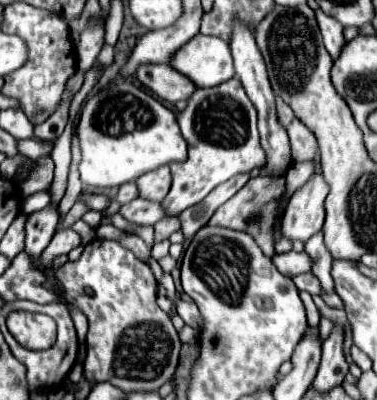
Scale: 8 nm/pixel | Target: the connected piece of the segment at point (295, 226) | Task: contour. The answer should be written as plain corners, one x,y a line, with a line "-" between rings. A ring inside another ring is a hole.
315,173
305,185
301,185
289,199
283,215
283,235
291,241
307,241
321,231
325,219
323,201
327,197
327,183
321,173

